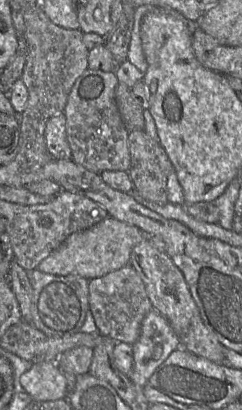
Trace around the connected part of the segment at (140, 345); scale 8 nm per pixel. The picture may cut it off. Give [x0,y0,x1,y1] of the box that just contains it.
[130,309,181,387]

